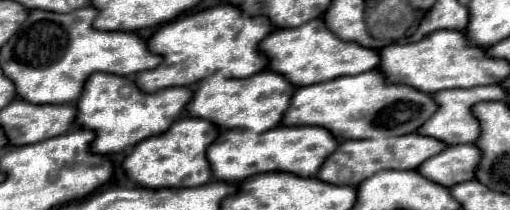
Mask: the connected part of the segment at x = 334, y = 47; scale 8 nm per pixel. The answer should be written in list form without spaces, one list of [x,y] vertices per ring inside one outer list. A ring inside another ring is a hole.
[[[323,17],[293,29],[275,29],[269,37],[265,37],[265,41],[261,41],[261,51],[269,57],[269,69],[283,73],[295,87],[325,83],[345,75],[359,75],[377,69],[381,63],[377,49],[363,47],[355,41],[343,41],[329,29]]]

